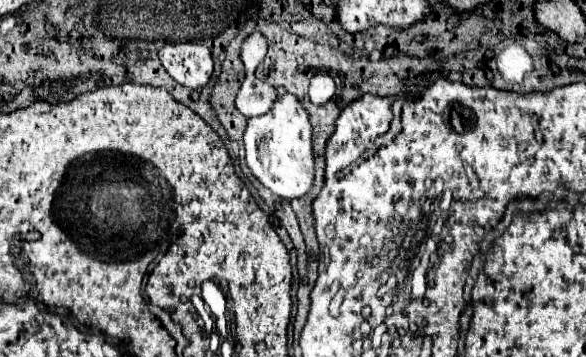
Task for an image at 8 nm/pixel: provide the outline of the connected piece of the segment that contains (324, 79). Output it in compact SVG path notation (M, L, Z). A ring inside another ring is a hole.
M316 73L310 81L310 101L322 105L332 99L332 77L328 73Z

